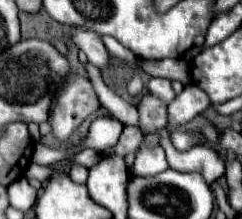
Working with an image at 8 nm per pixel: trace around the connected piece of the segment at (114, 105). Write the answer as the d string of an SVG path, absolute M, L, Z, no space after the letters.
M89 62L84 64L88 77L93 84L94 90L101 106L108 109L113 117L123 125L136 126L141 129L137 107L111 92L105 84L101 71Z

